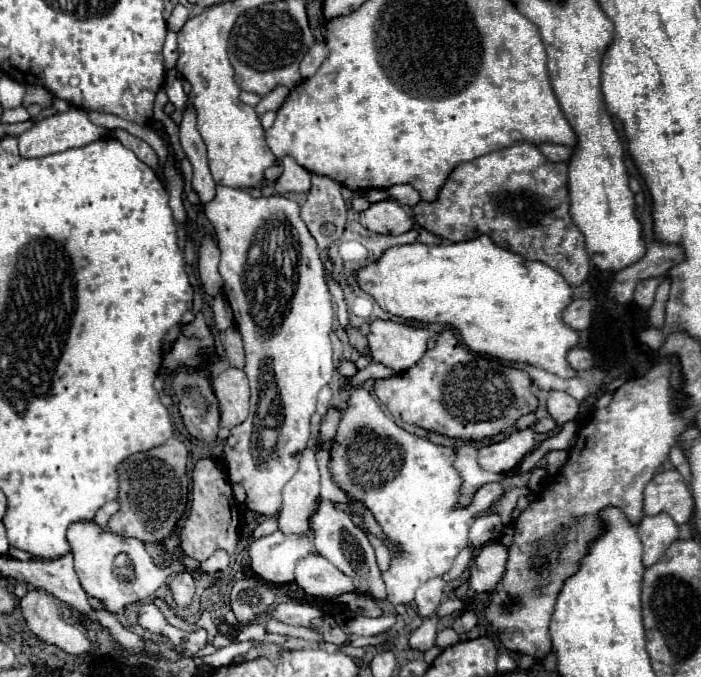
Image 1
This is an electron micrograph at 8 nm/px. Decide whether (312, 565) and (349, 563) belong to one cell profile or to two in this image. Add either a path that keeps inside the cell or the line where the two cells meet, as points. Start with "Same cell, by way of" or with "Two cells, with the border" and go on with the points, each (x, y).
Two cells, with the border (316, 553), (324, 556), (331, 564), (341, 569), (341, 572), (347, 574), (347, 576), (352, 576), (356, 589), (362, 593), (368, 591), (372, 596)

